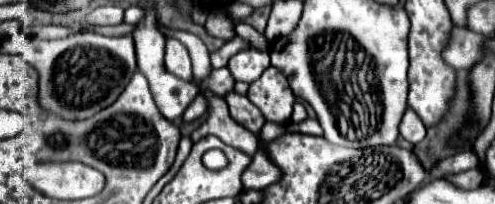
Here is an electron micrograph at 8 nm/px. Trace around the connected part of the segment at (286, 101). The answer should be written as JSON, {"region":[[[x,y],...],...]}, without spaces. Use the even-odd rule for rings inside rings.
{"region":[[[267,67],[263,75],[249,85],[247,97],[261,109],[267,121],[287,123],[291,119],[295,95],[287,77],[283,77],[275,67]]]}

